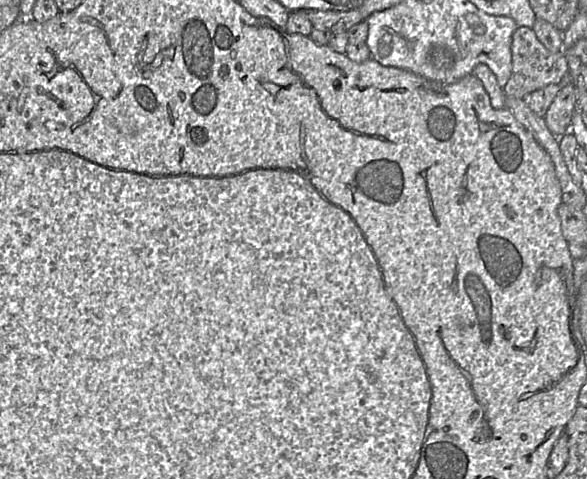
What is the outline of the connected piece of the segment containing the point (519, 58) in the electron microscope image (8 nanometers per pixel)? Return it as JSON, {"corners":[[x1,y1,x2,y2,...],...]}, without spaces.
{"corners":[[519,27,512,36,512,71,503,87,506,97,524,99,524,97,550,84,559,84,569,72,568,61,564,51,552,53,538,40,533,28]]}

